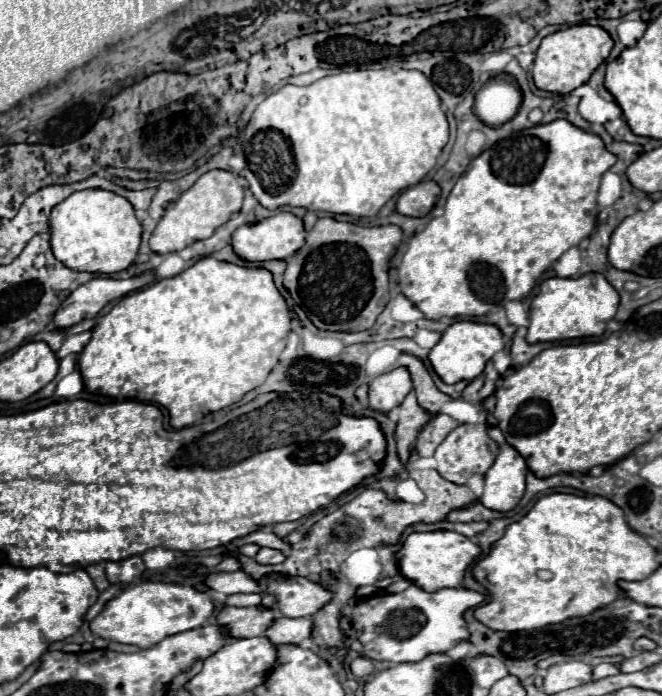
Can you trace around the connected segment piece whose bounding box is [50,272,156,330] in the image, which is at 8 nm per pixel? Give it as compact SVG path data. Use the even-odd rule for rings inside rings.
M146 272L138 278L114 280L114 278L92 278L90 282L78 286L58 308L52 320L52 330L66 330L86 318L94 318L108 302L122 298L134 290L156 280L156 274Z

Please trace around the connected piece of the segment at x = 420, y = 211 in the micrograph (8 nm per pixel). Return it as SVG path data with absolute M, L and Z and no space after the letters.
M434 180L420 182L400 194L396 202L396 212L412 218L422 218L430 214L438 196L440 196L440 186Z

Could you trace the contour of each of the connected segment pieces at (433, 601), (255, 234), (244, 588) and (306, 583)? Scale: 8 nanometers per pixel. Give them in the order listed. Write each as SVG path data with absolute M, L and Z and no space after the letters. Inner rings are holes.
M412 584L408 590L400 594L376 594L362 604L358 602L352 612L352 630L354 636L362 642L364 646L364 656L380 662L418 662L430 654L438 652L448 652L454 648L458 642L468 640L468 624L464 620L464 612L468 608L476 608L486 600L484 594L468 590L468 588L444 588L440 592L426 592ZM408 612L410 622L408 622L408 636L406 638L396 638L388 632L380 632L380 626L386 626L392 616Z
M278 212L270 218L264 218L256 224L246 224L240 226L232 234L232 248L234 252L246 260L246 262L266 262L266 260L286 260L294 252L298 252L304 246L306 230L300 218L296 218L290 212Z
M246 570L236 572L216 572L208 574L204 580L206 586L210 586L216 592L224 594L238 594L238 592L262 592L262 586L258 580L254 580Z
M270 576L264 582L266 590L276 596L278 610L288 618L314 616L332 600L332 592L308 578Z

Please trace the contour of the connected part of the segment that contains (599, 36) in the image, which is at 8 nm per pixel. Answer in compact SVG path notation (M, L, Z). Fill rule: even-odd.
M576 24L562 28L550 36L546 36L536 50L536 60L532 68L532 78L536 88L552 92L552 94L570 94L578 86L586 84L592 72L610 56L614 40L600 26Z

